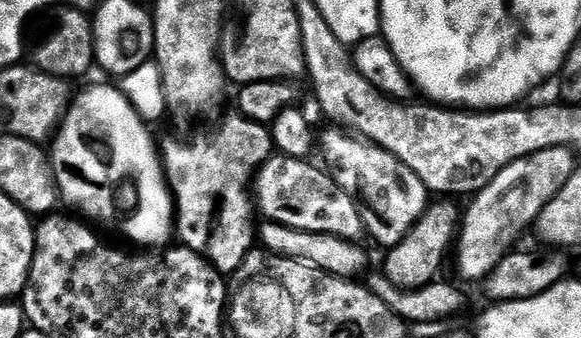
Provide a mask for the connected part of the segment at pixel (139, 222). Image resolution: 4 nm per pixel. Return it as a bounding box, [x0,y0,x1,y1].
[63,85,175,247]

